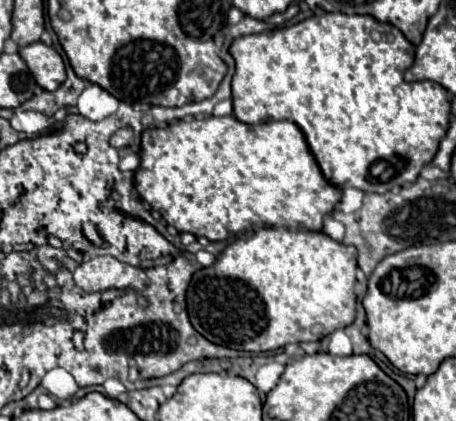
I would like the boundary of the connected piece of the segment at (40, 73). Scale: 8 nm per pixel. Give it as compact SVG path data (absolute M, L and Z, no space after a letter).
M33 42L19 48L19 56L29 66L35 82L45 90L57 90L65 80L63 58L47 44Z

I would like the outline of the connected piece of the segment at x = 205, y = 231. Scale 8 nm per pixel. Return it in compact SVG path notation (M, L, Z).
M235 116L177 120L167 128L143 130L139 154L141 162L135 172L135 190L139 198L177 232L189 232L211 242L229 240L239 230L253 224L283 226L289 230L321 230L323 216L339 202L339 188L323 178L303 132L297 124L287 120L257 126L243 124Z

